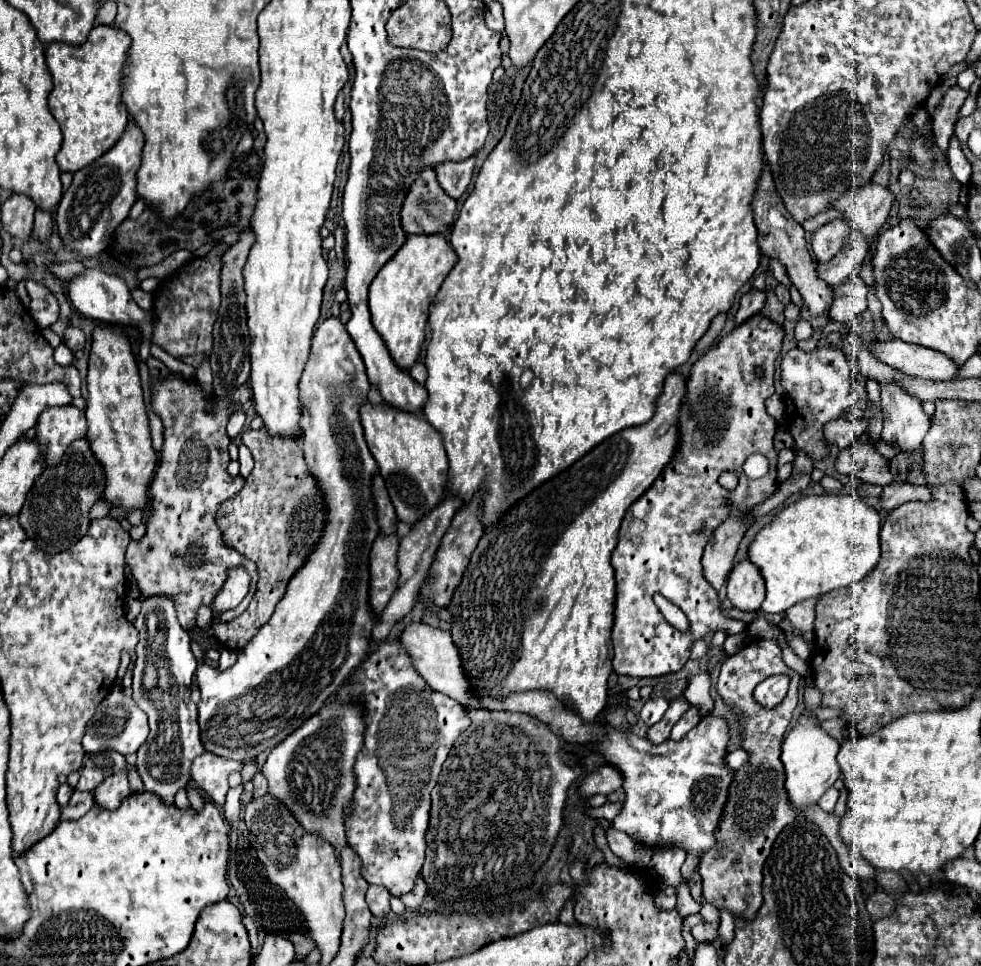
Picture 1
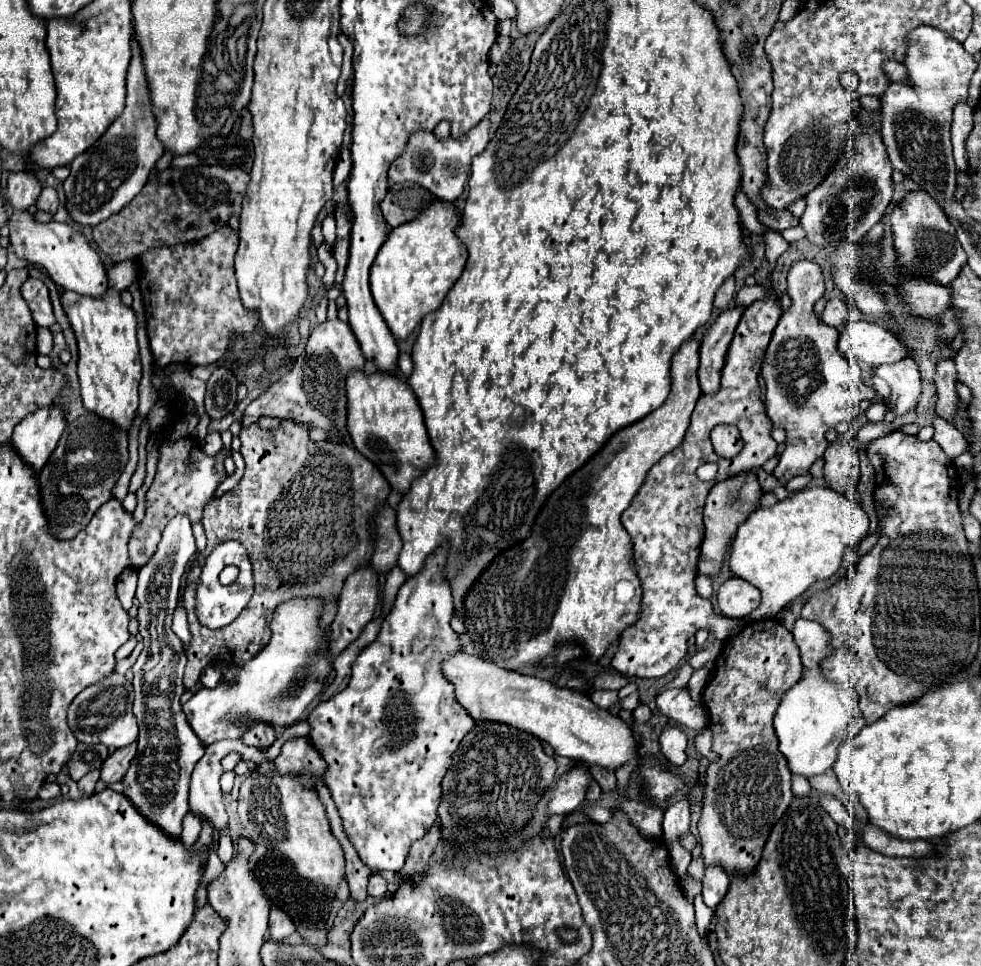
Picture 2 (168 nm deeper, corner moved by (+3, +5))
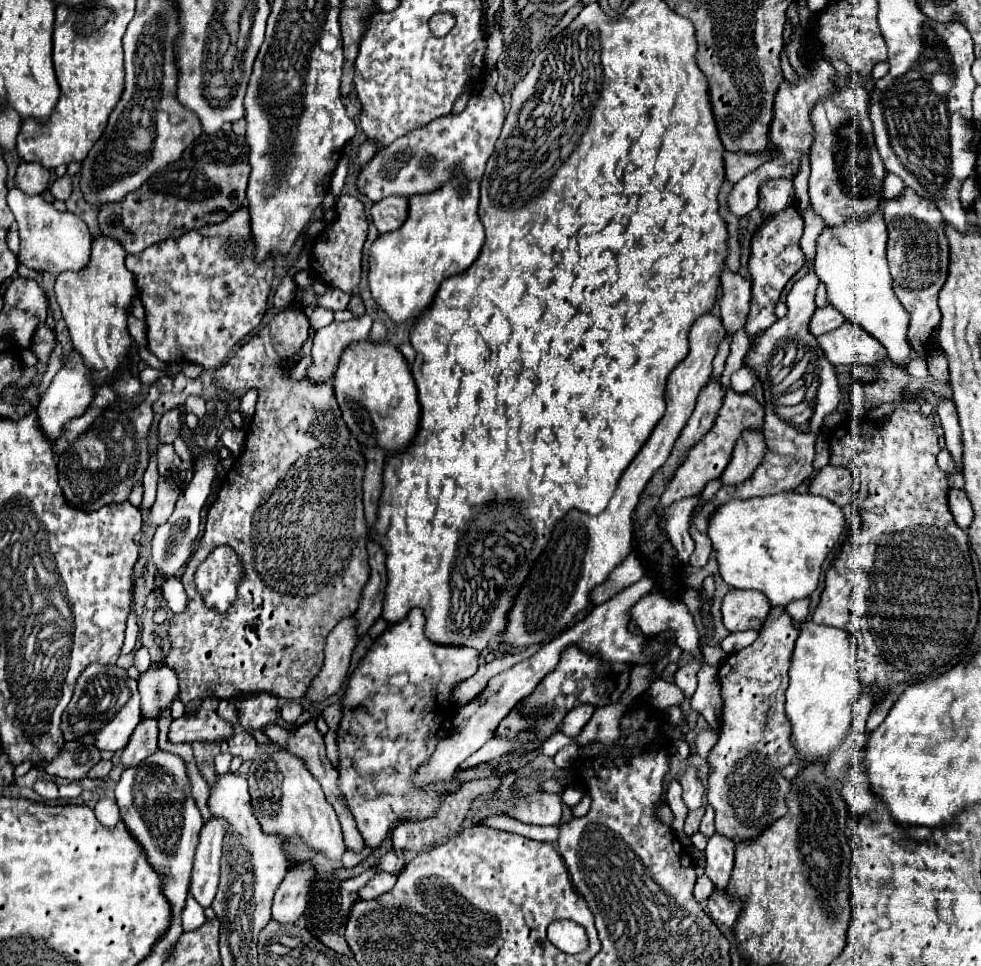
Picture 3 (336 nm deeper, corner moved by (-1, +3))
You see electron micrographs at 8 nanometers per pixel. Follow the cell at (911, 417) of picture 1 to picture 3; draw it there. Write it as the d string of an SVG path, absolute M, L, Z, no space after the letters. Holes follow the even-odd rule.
M875 209L869 219L851 219L851 223L843 223L843 227L825 227L817 237L815 275L827 287L829 305L879 339L893 361L905 361L911 355L907 341L909 317L891 289L885 249L887 227L881 209Z

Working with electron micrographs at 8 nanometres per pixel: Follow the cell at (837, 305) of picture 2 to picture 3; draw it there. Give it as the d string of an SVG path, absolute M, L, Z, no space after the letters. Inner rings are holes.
M827 305L827 307L815 311L815 315L811 317L811 323L809 323L809 331L811 331L811 335L817 337L817 335L837 329L843 321L845 321L845 317L839 315L839 311L835 307Z

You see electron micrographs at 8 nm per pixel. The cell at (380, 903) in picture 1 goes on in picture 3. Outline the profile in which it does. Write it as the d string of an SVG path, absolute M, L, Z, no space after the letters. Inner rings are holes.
M377 873L375 877L369 879L369 883L365 887L359 889L359 897L361 899L377 899L379 895L393 889L395 881L397 881L397 875L393 875L393 873Z

